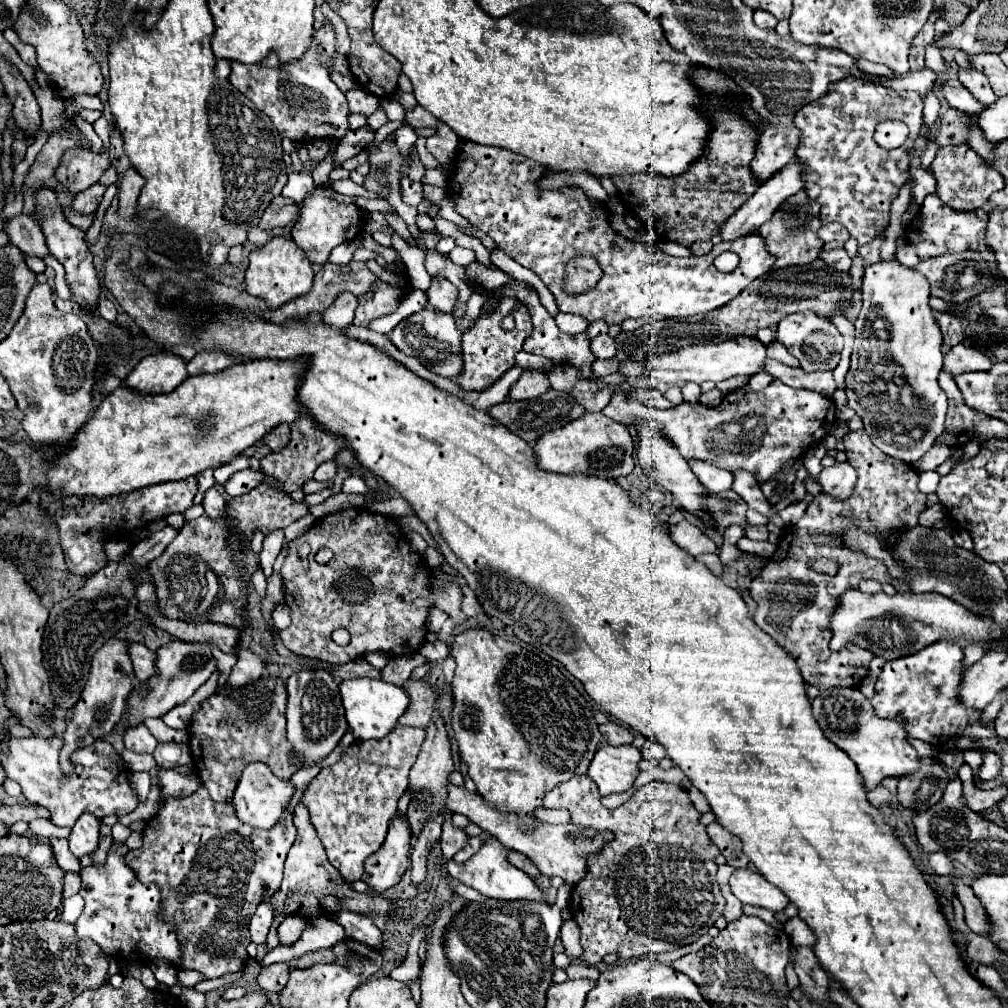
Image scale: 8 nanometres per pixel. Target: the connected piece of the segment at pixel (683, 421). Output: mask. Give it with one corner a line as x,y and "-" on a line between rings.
774,380
764,392
740,388
724,396
722,404
710,408
704,404
680,404
670,410
654,410
626,396
624,390
612,392
604,416
620,420
620,424
636,428
638,422
656,420
660,430
686,460
704,460
718,468
736,472
748,470
758,482
768,482
790,458
800,458
812,444
820,442
832,428
836,416
834,402
812,390
794,390
780,380

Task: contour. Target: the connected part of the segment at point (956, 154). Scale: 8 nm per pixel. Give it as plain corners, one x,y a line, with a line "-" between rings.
966,144
938,148
936,158
932,162
932,170
934,170
936,180
938,180
936,194
948,206
952,206
952,208
956,208
960,212
970,212
970,210
982,208
988,202
990,194
994,194
996,190
1004,188
1004,178
1000,176
1000,172
996,172
992,166
988,166
984,162
984,158
978,156

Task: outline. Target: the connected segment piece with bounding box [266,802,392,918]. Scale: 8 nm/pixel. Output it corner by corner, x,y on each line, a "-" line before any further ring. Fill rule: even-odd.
300,802
294,810
294,824
296,824
298,836
296,836
294,846
288,852
288,858
286,858
282,888
272,898
266,898
268,902
274,904
276,914
300,914
306,918
316,918
316,916
334,914
340,910
352,910
358,914
366,914
366,912
386,914
386,910
392,908
392,902
382,896
358,894
344,880
340,880
340,884
338,884
340,872
336,868
332,868
332,864
328,862
322,842
316,838
316,832
310,822
310,812
304,802

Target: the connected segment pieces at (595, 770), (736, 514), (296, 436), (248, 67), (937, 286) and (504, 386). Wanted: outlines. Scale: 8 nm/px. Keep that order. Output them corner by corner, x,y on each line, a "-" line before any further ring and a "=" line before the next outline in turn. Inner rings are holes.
606,744
596,752
588,768
588,776
598,784
602,796
624,792
634,784
636,776
640,774
640,760
642,752
632,744
618,748
=
728,490
728,492
722,492
722,494
710,494
710,498
706,500
710,512
712,514
712,520
718,528
728,528
730,524
744,524
746,520
746,510
748,510
748,504
734,492
734,490
=
300,408
300,420
296,420
292,426
292,436
290,442
280,450
280,452
272,452
270,456
264,456
260,460
260,468
266,476
276,478
282,484
282,490
292,494
296,488
300,488
302,484
310,482
314,476
314,470
328,460
334,460
334,456
346,446
344,440
330,436
326,432
320,432
320,428
312,422
312,418
306,414
304,408
=
314,42
306,54
308,56
304,56
302,60
282,66
274,52
260,64
230,62
232,74
228,80
246,98
250,98
256,108
270,116
282,138
290,138
292,142
310,142
318,138
338,142
350,128
350,110
346,104
346,96
328,78
328,70
318,62
318,46
=
944,254
944,256
922,260
920,264
914,266
914,270
918,270
920,274
924,274
926,280
930,282
932,296
938,296
938,298
946,300
946,288
942,288
942,284
944,284
944,272
948,268
952,268
956,264
956,260
958,260
958,256
=
518,366
510,368
500,380
496,380
496,384
492,384
492,388
486,388
484,392
480,392
478,398
472,402
472,406
478,408
478,410
484,410
484,412
486,412
490,406
504,402
506,396
508,396
510,386
518,380
520,374
522,374
522,368
518,368

